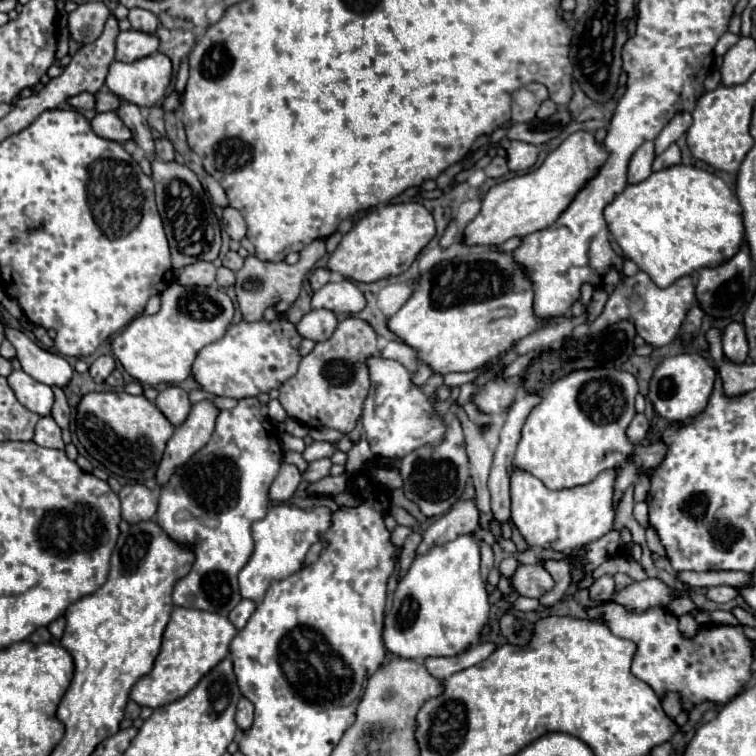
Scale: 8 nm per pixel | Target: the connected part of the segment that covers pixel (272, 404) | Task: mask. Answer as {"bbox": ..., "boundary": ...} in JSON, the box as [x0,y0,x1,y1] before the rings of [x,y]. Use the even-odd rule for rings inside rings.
{"bbox":[268,399,287,422],"boundary":[[[272,399],[268,402],[268,417],[271,420],[277,422],[284,422],[287,419],[287,413],[284,408],[281,406],[278,399]]]}

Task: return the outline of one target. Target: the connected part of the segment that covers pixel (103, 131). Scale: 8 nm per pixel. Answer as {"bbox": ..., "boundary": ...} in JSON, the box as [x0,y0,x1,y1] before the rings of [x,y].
{"bbox":[91,112,133,142],"boundary":[[[103,112],[103,114],[97,114],[93,120],[91,120],[91,126],[93,126],[93,132],[101,138],[107,138],[107,140],[113,140],[113,142],[127,142],[133,138],[131,130],[121,122],[121,118],[115,114],[115,112]]]}

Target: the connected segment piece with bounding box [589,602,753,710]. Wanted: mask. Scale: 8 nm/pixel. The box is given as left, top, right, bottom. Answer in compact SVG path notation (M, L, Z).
M605 602L601 608L589 610L589 616L601 614L615 636L633 640L639 646L631 672L647 682L659 696L665 692L679 692L685 710L705 700L717 704L729 702L751 678L753 644L739 626L703 626L695 638L685 640L677 630L677 618L667 608L649 608L647 612L635 614L615 602Z

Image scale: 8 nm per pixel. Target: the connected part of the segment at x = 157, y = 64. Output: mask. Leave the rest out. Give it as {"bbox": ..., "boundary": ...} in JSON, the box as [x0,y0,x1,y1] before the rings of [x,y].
{"bbox":[105,52,171,108],"boundary":[[[155,52],[131,64],[113,62],[105,84],[115,96],[141,108],[149,108],[165,98],[171,74],[171,60],[165,54]]]}

